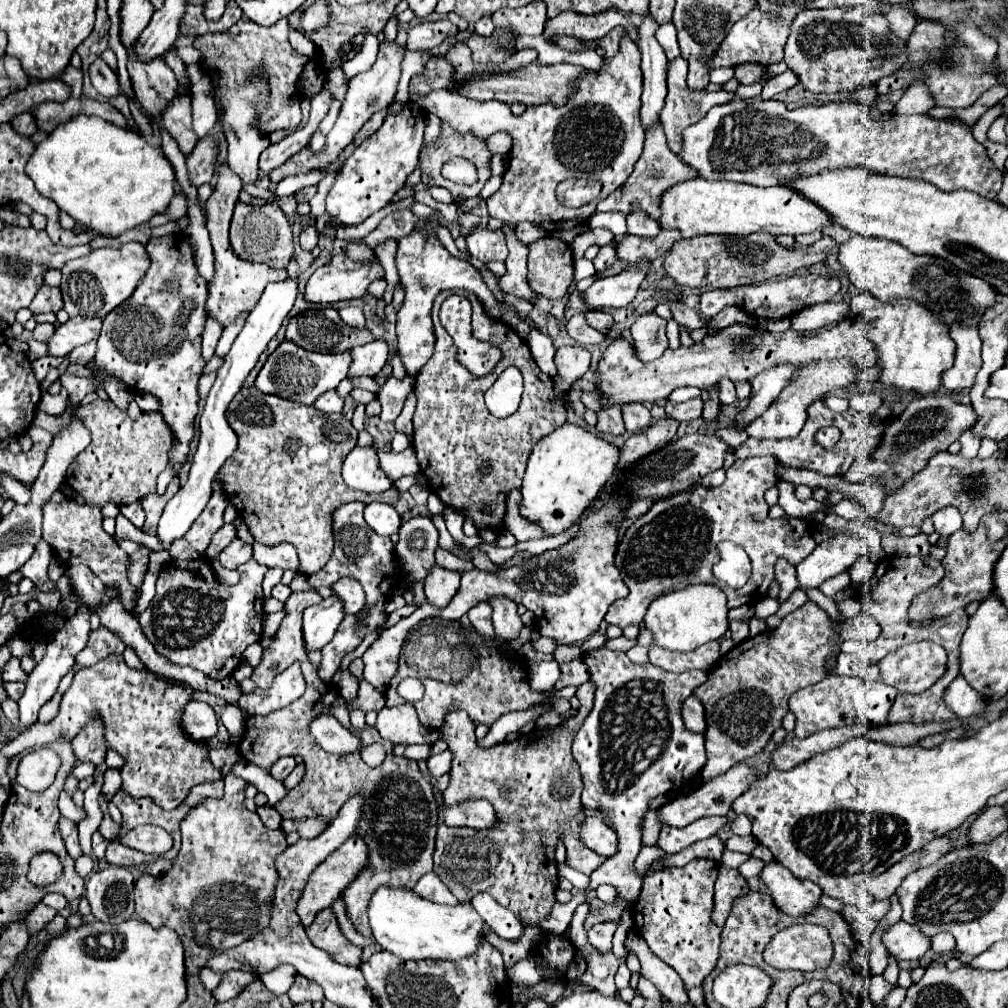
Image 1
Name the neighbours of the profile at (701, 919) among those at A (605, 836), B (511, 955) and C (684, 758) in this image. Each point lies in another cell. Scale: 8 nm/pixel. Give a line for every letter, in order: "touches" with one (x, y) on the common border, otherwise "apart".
A: apart
B: apart
C: touches (640, 890)

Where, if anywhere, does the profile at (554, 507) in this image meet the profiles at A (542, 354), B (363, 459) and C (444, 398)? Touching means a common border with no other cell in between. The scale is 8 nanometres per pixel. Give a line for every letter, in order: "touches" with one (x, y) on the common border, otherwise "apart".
A: apart
B: apart
C: touches (540, 440)

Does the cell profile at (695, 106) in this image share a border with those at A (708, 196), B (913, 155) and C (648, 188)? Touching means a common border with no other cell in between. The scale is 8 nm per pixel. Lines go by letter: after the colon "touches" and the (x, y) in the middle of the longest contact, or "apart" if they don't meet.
A: apart
B: touches (699, 120)
C: touches (666, 140)

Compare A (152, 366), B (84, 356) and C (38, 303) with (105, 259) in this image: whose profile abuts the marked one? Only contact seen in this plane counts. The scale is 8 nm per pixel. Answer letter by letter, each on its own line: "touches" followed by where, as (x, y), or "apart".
A: touches (135, 287)
B: apart
C: touches (61, 296)

